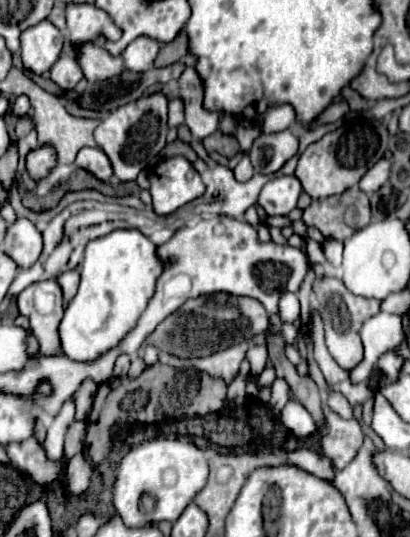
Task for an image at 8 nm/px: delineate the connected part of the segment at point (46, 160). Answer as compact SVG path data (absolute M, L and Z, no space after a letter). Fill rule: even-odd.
M50 142L40 144L26 154L26 170L32 180L48 178L56 166L58 166L58 154Z

